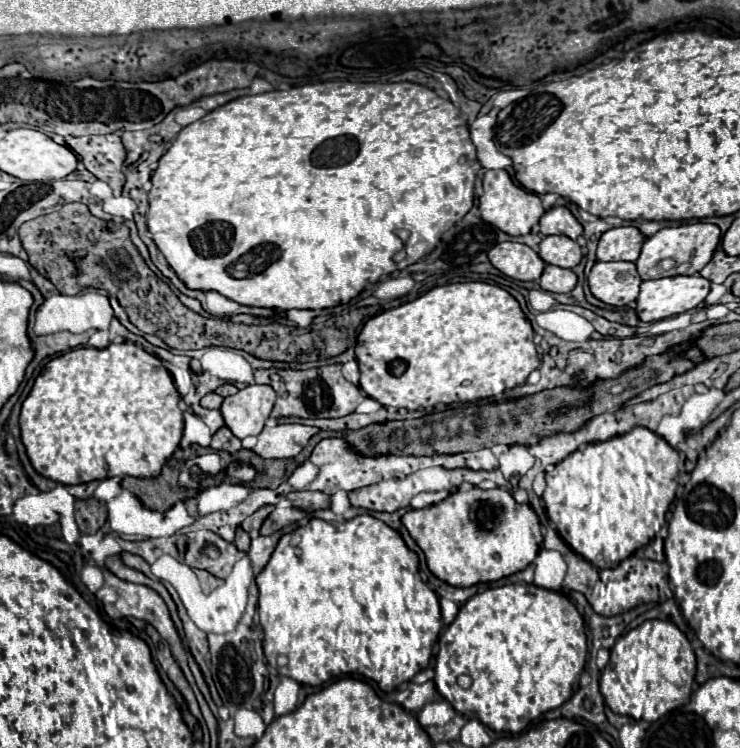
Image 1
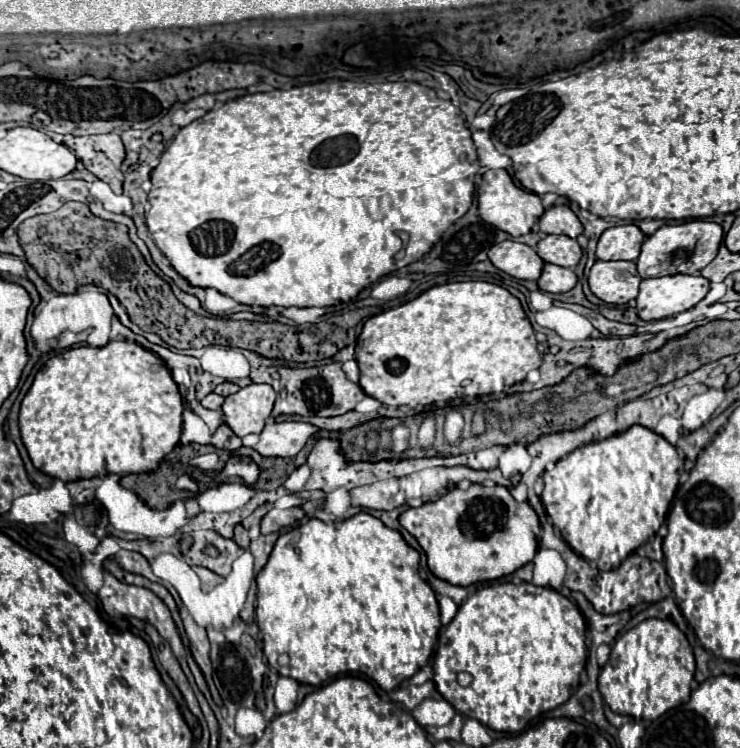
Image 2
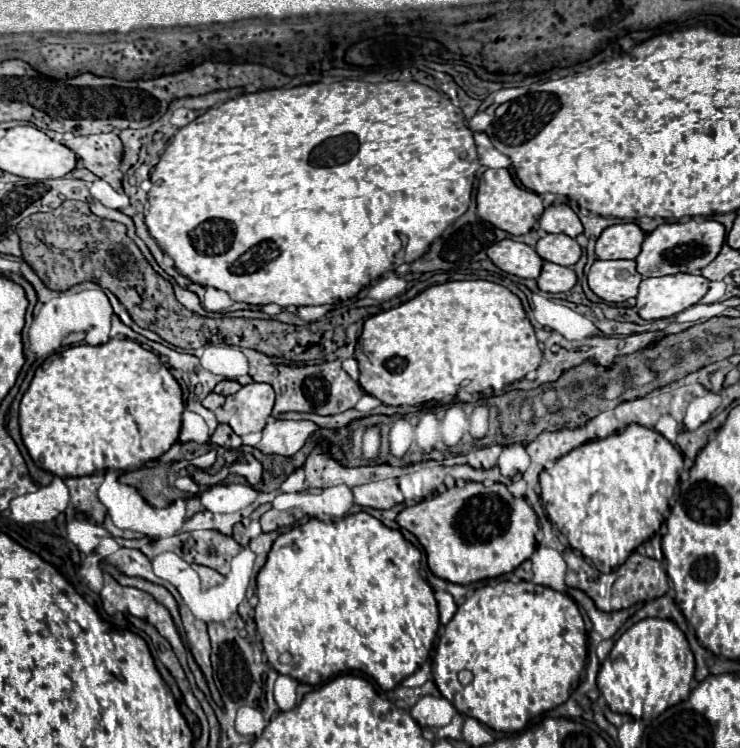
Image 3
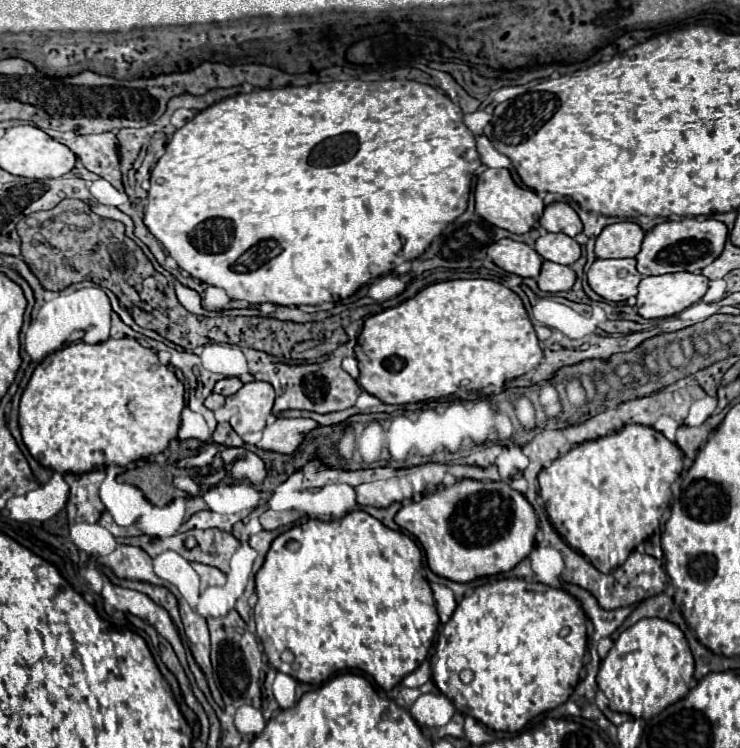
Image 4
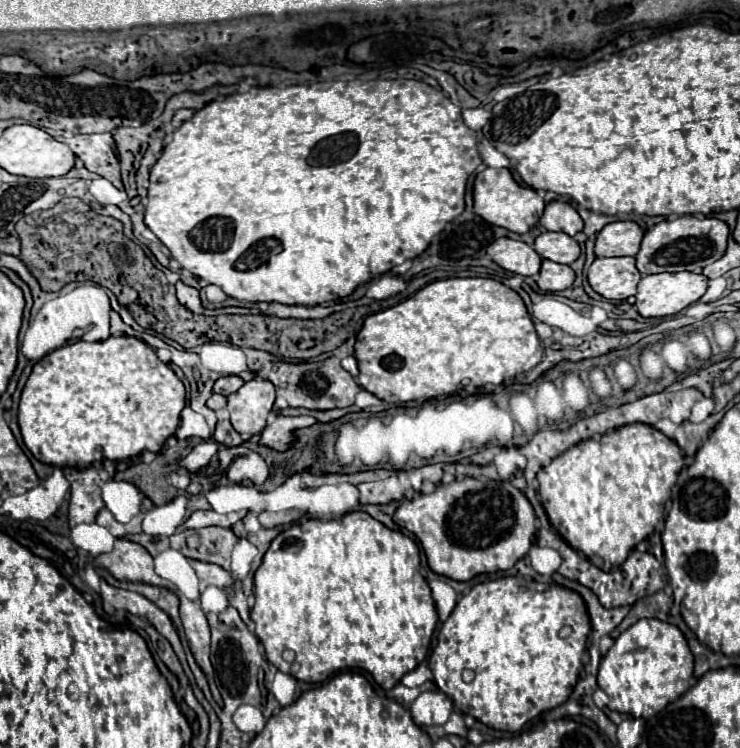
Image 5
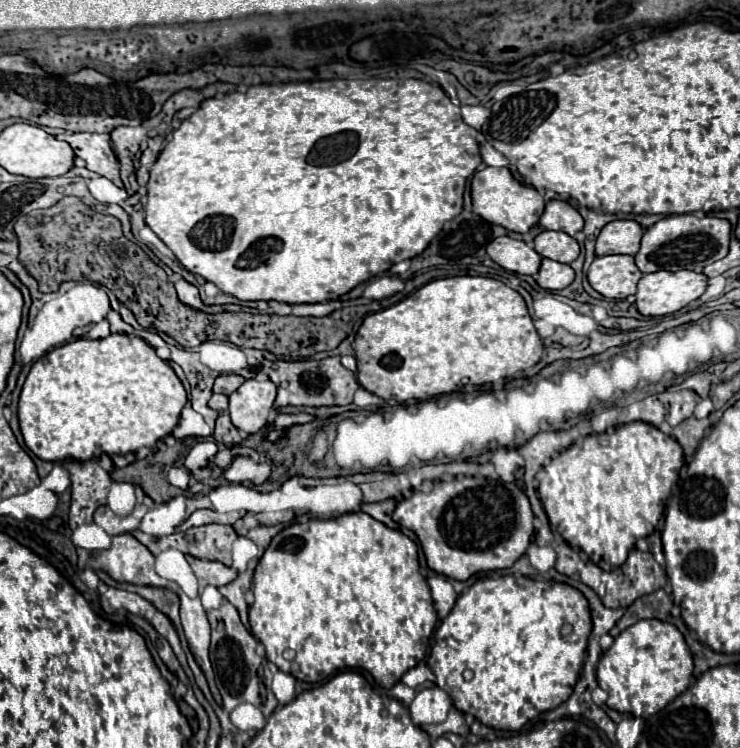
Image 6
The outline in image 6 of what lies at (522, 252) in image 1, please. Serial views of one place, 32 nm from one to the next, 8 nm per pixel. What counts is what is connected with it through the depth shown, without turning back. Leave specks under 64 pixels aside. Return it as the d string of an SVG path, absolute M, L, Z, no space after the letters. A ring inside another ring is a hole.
M510 236L494 238L486 250L488 250L488 256L504 270L526 274L526 276L534 276L540 270L542 258L534 248L530 248L522 240L514 240Z

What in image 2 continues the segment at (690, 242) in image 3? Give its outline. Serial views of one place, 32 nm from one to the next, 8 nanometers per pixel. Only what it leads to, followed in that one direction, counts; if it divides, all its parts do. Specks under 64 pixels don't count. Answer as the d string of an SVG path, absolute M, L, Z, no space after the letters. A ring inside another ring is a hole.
M692 220L676 226L662 226L652 236L646 236L642 252L636 260L638 274L642 278L674 276L674 274L698 274L706 264L710 264L722 244L722 228L716 222Z

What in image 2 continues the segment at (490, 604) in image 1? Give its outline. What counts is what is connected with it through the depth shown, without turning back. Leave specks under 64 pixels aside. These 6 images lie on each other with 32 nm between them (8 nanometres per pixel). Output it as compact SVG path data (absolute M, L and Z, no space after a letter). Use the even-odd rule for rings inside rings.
M504 582L504 584L496 584L496 586L486 586L482 590L478 590L476 594L472 594L470 598L466 598L466 602L458 608L458 614L454 616L454 620L440 632L440 638L438 638L438 652L434 656L434 682L436 682L436 688L438 692L464 716L464 718L476 718L478 722L482 722L484 726L496 730L496 732L522 732L530 720L534 720L536 716L552 710L552 708L558 708L560 704L564 704L568 700L568 696L572 696L572 692L576 692L576 688L580 686L580 672L584 670L584 664L586 664L586 626L584 626L584 618L582 614L578 612L578 608L560 592L556 590L550 590L550 588L540 588L540 586L534 586L530 582L522 582L522 584L510 584L510 582ZM460 672L468 672L472 674L472 684L468 688L462 688L458 682L456 682L456 676Z

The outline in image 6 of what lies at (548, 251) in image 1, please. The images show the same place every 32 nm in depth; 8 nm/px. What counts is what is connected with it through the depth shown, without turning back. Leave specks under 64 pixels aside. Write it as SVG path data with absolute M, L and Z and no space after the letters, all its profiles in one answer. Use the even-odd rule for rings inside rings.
M544 230L536 236L534 240L534 250L542 256L542 258L550 258L550 260L556 260L556 262L562 262L562 264L570 264L578 258L580 254L580 246L578 242L568 236L566 232L550 232L550 230Z

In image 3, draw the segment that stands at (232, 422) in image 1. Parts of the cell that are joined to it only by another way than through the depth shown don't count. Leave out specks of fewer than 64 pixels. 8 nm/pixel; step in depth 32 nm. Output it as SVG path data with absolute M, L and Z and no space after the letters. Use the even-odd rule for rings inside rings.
M252 382L242 386L236 394L226 398L224 410L230 414L230 428L238 434L262 432L266 426L266 418L270 416L274 406L274 388L270 384Z

